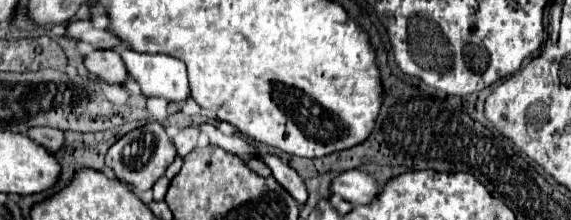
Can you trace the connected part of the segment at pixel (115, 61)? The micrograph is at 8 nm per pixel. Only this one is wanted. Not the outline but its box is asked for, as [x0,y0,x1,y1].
[84,43,128,84]

